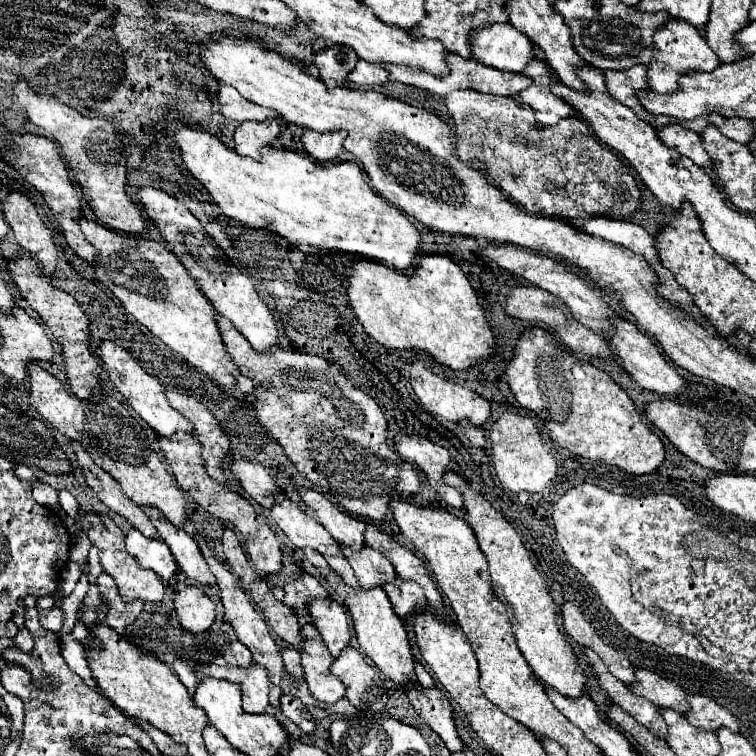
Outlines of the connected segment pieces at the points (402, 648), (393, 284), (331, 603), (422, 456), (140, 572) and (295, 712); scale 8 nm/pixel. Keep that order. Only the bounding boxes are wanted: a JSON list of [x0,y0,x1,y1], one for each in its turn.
[[304,548,420,688],[348,254,496,370],[308,600,350,658],[394,436,464,510],[82,514,164,604],[282,696,316,734]]

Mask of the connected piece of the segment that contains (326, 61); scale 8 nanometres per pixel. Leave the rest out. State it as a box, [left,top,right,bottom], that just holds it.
[314,44,358,86]

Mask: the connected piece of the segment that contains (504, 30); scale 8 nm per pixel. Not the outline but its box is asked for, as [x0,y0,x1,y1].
[472,22,534,72]

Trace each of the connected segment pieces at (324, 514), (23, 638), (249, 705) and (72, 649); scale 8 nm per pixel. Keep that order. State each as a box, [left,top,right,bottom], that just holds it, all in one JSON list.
[[300,488,366,550],[14,628,34,652],[196,662,268,714],[60,634,96,688]]

